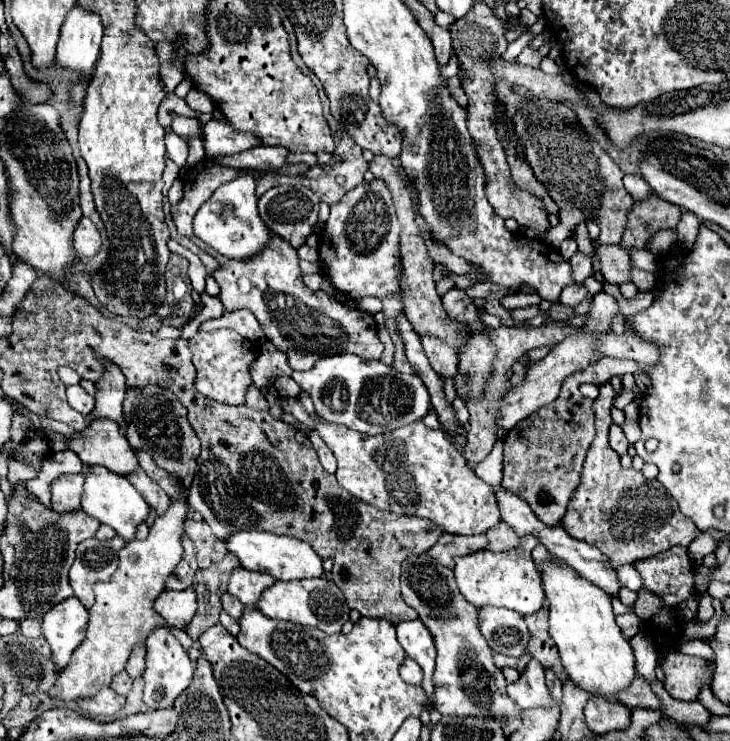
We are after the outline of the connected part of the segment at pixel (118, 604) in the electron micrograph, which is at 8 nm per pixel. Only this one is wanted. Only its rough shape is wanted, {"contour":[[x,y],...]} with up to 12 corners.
{"contour":[[185,491],[97,583],[85,641],[47,691],[91,699],[165,621]]}

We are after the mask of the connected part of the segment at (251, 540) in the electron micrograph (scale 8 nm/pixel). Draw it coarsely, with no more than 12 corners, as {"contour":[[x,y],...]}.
{"contour":[[231,533],[241,567],[279,581],[323,575],[321,559],[293,537]]}

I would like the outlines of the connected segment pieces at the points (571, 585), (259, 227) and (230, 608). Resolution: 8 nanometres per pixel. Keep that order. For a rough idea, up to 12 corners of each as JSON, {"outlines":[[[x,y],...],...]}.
{"outlines":[[[569,565],[541,575],[569,681],[605,699],[637,675],[611,597]],[[253,175],[221,185],[193,233],[229,259],[249,261],[271,241]],[[229,593],[221,597],[223,609],[241,619],[245,607]]]}

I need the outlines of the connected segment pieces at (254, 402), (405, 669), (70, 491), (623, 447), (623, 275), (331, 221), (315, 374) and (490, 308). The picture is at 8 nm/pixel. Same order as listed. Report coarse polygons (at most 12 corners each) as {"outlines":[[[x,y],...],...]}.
{"outlines":[[[254,385],[247,390],[246,405],[269,409],[265,396]],[[405,657],[401,679],[421,685],[423,671],[413,659]],[[61,475],[51,483],[51,509],[81,509],[85,475]],[[611,425],[609,447],[619,455],[627,453],[627,443],[621,427]],[[619,245],[599,247],[605,281],[631,281],[631,257]],[[383,179],[331,207],[319,265],[351,299],[399,293]],[[357,355],[293,371],[317,413],[365,435],[423,419],[415,373]],[[489,295],[485,311],[501,317],[503,325],[517,325],[509,319],[509,311],[505,311],[499,301],[501,295]]]}

